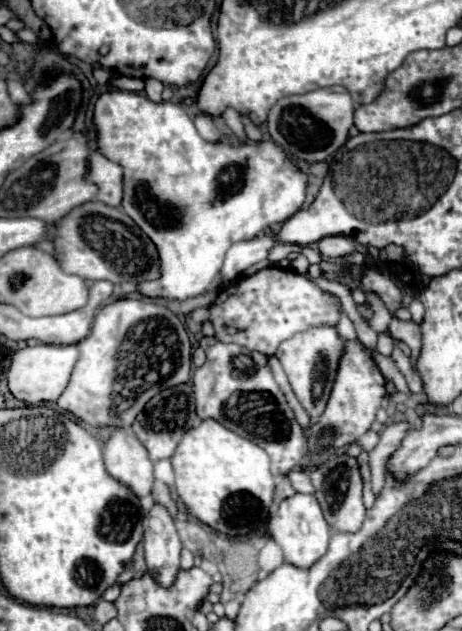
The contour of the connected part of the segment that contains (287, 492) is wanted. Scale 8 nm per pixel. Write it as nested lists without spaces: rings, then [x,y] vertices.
[[[277,477],[277,489],[275,489],[275,497],[279,499],[279,501],[283,501],[283,499],[287,499],[287,497],[291,497],[295,493],[295,489],[291,487],[291,483],[289,483],[289,479],[287,477]]]

